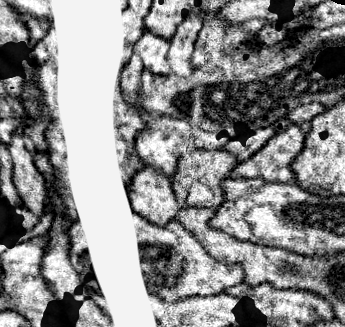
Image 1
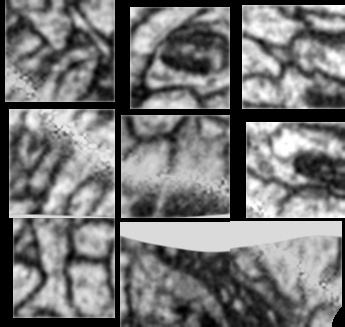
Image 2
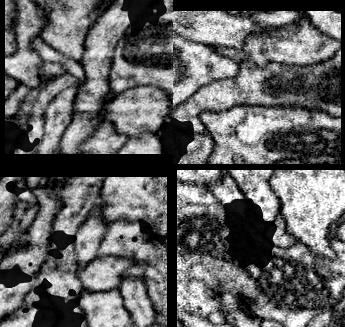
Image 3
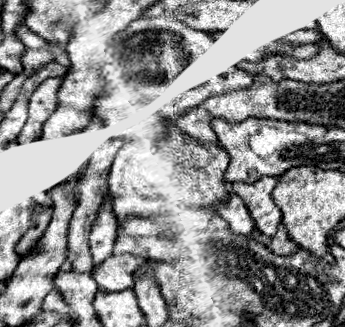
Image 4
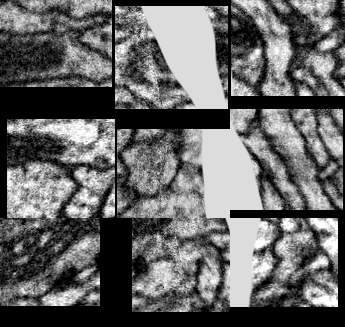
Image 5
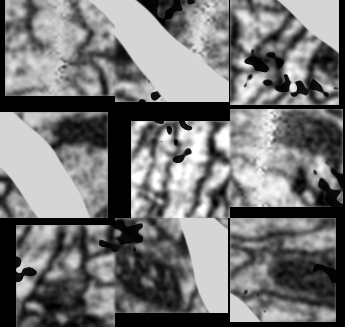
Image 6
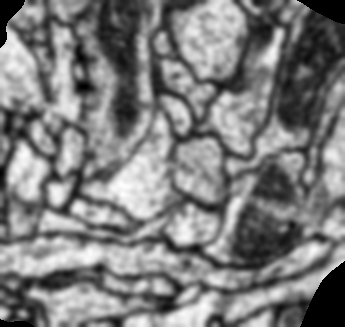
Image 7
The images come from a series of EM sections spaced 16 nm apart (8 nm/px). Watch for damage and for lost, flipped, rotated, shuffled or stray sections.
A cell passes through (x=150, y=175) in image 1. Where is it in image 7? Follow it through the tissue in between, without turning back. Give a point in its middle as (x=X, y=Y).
(x=192, y=225)

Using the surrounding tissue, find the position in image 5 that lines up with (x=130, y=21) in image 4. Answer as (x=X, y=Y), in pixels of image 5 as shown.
(x=239, y=7)

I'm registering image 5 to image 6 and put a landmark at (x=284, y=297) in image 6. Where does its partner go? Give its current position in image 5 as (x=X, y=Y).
(x=53, y=79)

